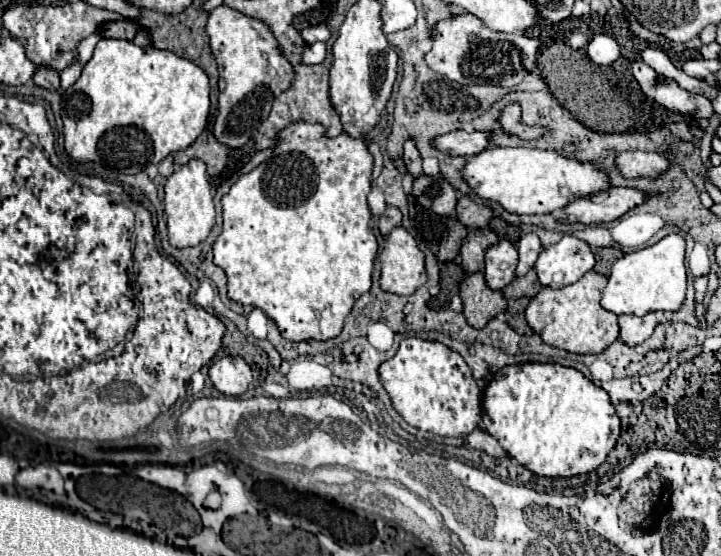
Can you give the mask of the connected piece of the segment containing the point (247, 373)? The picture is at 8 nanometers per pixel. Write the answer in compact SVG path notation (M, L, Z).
M225 356L211 364L209 378L225 396L241 396L253 382L253 372L241 356Z

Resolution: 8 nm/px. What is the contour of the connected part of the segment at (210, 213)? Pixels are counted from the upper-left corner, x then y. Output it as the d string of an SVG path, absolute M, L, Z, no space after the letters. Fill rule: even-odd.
M193 158L185 166L177 168L165 182L163 204L167 214L167 230L169 230L171 246L189 248L203 242L215 224L215 206L213 206L207 166L201 160Z

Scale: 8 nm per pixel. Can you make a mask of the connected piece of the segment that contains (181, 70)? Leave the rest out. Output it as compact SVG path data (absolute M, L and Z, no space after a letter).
M101 38L93 58L79 80L63 92L63 136L65 150L81 162L103 162L123 174L133 174L147 164L159 164L165 156L187 148L205 130L209 120L209 78L191 60L155 46L139 48L131 40Z

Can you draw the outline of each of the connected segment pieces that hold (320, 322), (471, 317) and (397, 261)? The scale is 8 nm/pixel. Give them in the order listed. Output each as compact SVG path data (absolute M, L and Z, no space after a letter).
M309 122L287 124L277 136L277 144L273 146L271 158L267 158L263 164L259 164L249 174L241 176L231 186L231 190L221 198L221 204L223 204L223 232L217 236L217 240L213 244L213 254L215 254L213 262L217 266L221 266L227 274L229 298L243 304L243 306L261 308L277 324L281 334L291 342L335 338L341 332L343 322L345 322L347 314L351 312L355 300L361 294L369 292L369 288L371 288L371 272L373 272L373 264L375 264L375 256L377 256L377 238L375 238L373 230L369 228L371 212L369 212L369 206L367 206L367 196L369 196L369 190L371 190L371 174L373 174L373 156L369 154L367 144L365 144L363 138L351 138L347 132L341 132L335 138L329 138L327 130L321 124L309 124Z
M483 272L469 274L459 286L459 294L463 300L463 314L473 328L483 328L493 316L507 308L503 294L487 286Z
M397 226L389 232L379 262L381 288L385 292L407 296L427 282L425 256L415 238L403 226Z

